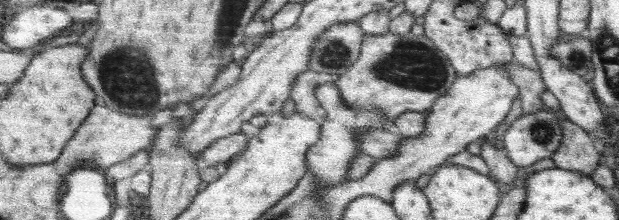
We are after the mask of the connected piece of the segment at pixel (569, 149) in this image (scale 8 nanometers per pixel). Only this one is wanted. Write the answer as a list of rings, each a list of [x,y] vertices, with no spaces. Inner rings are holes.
[[[562,115],[559,119],[561,127],[564,129],[564,137],[559,149],[552,155],[553,163],[557,168],[591,175],[591,172],[597,168],[601,149],[583,128],[578,127]]]

